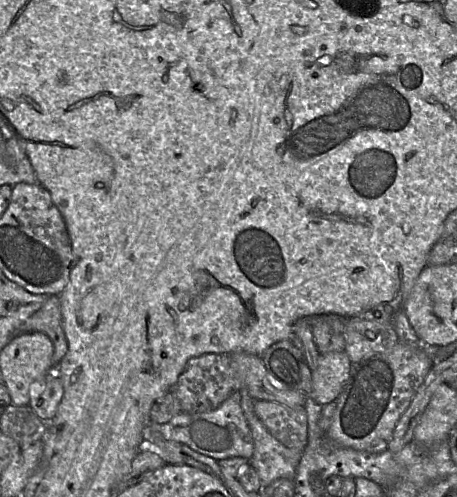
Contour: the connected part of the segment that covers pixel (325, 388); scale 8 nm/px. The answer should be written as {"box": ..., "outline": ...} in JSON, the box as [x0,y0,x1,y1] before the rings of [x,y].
{"box":[308,351,351,406],"outline":[[[346,351],[319,354],[317,367],[311,371],[312,386],[308,397],[321,406],[335,401],[349,378],[351,367]]]}

